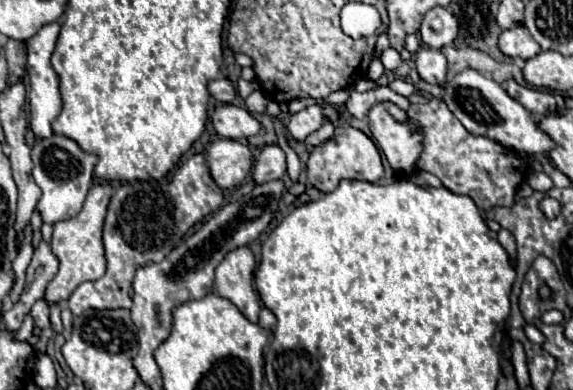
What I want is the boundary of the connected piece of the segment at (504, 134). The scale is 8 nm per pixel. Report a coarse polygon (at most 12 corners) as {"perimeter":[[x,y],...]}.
{"perimeter":[[465,69],[443,101],[471,135],[517,153],[555,147],[499,83]]}

